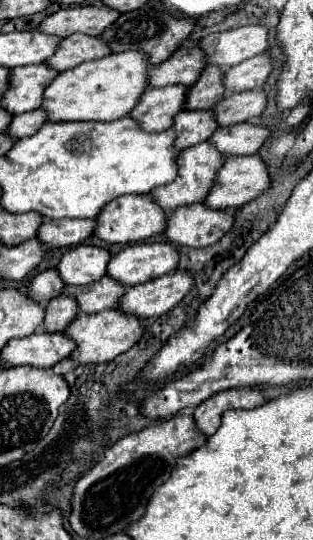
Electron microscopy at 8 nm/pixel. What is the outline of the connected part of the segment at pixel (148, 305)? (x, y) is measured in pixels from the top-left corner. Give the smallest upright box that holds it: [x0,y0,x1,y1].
[117,273,193,321]

